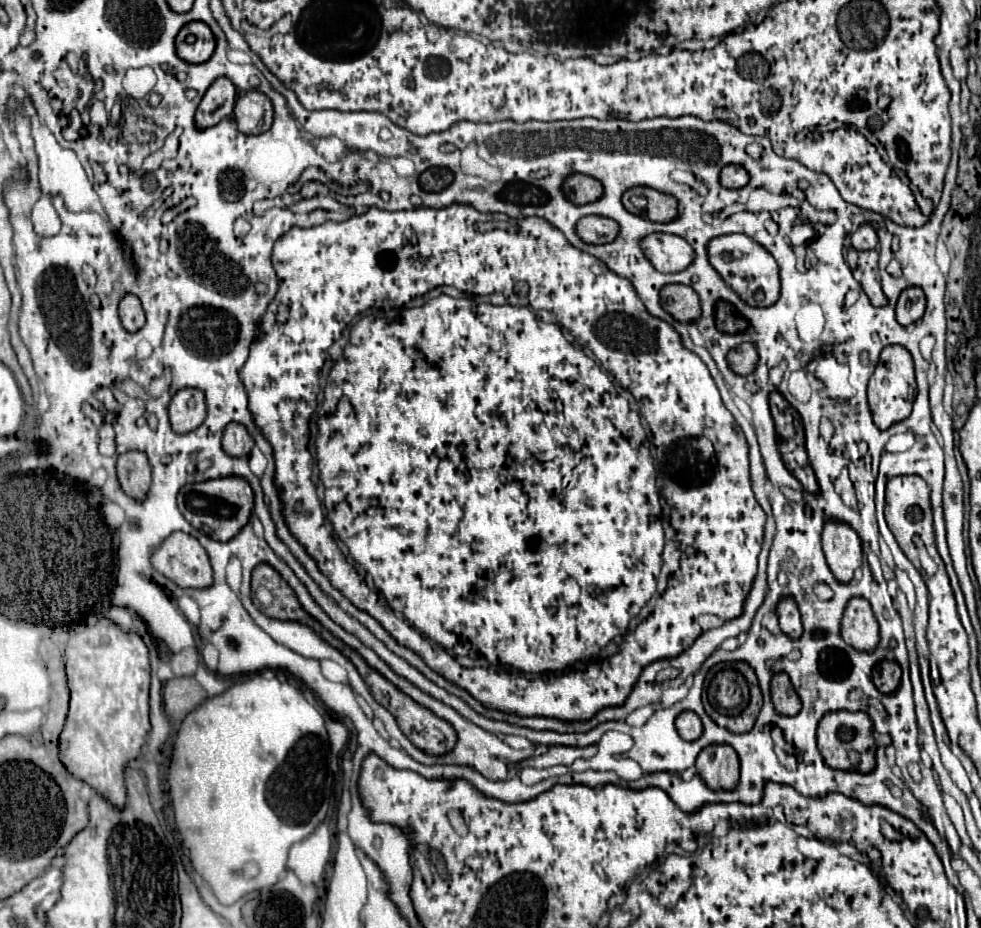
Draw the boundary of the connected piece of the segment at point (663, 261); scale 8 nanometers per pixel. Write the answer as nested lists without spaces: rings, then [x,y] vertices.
[[[650,234],[644,238],[642,248],[648,260],[660,272],[682,272],[694,262],[694,248],[674,234]]]

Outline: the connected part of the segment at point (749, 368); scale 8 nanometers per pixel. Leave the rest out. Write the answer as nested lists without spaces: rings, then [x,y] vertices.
[[[744,342],[736,348],[732,348],[730,354],[728,354],[728,364],[738,376],[748,376],[750,372],[754,372],[754,368],[758,364],[756,346],[750,344],[750,342]]]

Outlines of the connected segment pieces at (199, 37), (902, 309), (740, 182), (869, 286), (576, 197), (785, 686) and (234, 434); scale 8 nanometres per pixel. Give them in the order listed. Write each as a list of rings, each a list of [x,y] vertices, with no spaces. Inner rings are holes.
[[[190,22],[186,24],[176,36],[176,54],[192,64],[206,62],[216,48],[214,36],[204,22]],[[186,36],[194,36],[194,44],[186,42]]]
[[[910,286],[898,298],[898,304],[896,304],[896,320],[902,326],[908,326],[908,324],[920,320],[922,314],[924,314],[924,310],[926,310],[926,298],[924,298],[922,288]]]
[[[734,164],[726,166],[720,174],[720,184],[726,188],[744,188],[748,180],[750,180],[748,172],[742,166],[734,166]]]
[[[876,250],[858,252],[858,280],[874,306],[886,304],[886,296],[878,280],[878,252]]]
[[[572,174],[566,182],[564,182],[564,192],[568,196],[568,200],[572,200],[574,204],[588,204],[594,202],[602,196],[604,188],[602,184],[586,174]]]
[[[774,674],[772,676],[772,704],[774,710],[782,716],[796,716],[802,708],[800,698],[790,684],[790,678],[786,674]]]
[[[228,424],[224,430],[224,438],[222,438],[222,450],[228,456],[242,456],[246,458],[250,454],[254,446],[254,440],[250,438],[250,434],[246,432],[246,428],[242,424]]]

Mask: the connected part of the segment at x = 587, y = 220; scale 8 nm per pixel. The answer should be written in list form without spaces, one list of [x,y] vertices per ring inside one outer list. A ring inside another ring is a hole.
[[[584,216],[584,218],[580,218],[576,230],[578,230],[578,236],[586,244],[608,244],[608,242],[616,240],[620,226],[612,218]]]

